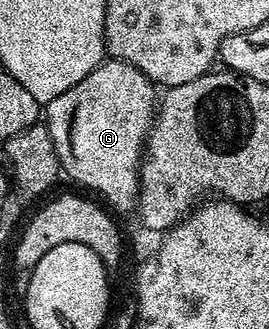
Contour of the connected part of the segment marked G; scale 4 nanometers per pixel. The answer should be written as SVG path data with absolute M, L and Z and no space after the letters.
M105 59L82 83L74 83L70 91L62 91L62 95L47 102L43 110L42 117L50 131L61 170L78 184L93 189L97 198L105 197L100 199L117 214L131 214L136 208L140 163L157 104L158 89L149 77L130 63Z

